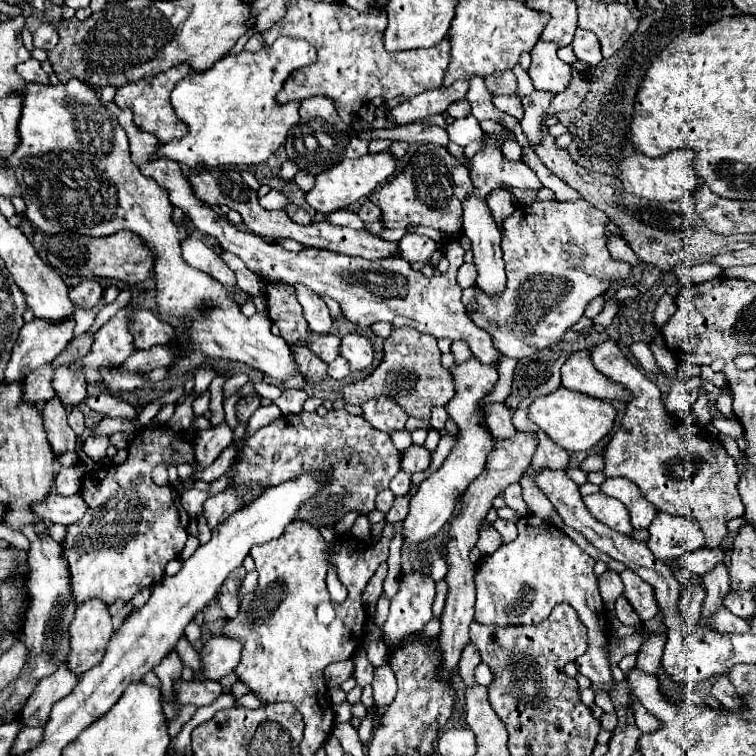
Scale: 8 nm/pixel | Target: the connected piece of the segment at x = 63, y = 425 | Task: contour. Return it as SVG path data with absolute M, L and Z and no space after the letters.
M51 398L45 404L43 416L45 416L47 438L49 438L51 448L55 450L55 454L61 456L67 450L75 450L77 436L67 424L67 410L61 408L61 400L59 398Z

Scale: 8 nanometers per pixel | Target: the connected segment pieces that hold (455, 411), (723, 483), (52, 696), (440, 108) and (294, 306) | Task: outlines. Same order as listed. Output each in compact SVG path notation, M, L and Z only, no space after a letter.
M471 358L469 362L451 368L451 374L455 378L453 380L455 396L451 398L451 402L445 404L445 410L457 422L457 426L461 430L461 438L459 438L457 446L453 448L453 452L445 458L443 466L437 472L433 472L429 478L425 478L419 484L417 494L411 498L409 516L403 522L403 544L405 546L417 546L417 544L429 540L431 536L439 534L439 530L451 520L451 514L455 510L455 496L465 492L469 482L473 482L473 478L477 478L481 474L481 470L485 468L487 454L495 442L485 420L477 414L477 404L497 382L497 376L499 376L497 368L481 366L479 362L473 362L473 358Z
M613 338L597 344L591 350L591 358L599 372L625 384L635 396L627 402L619 432L603 450L605 476L629 478L641 488L643 496L657 506L657 510L697 520L705 534L705 546L719 548L727 534L727 522L743 516L743 502L737 494L739 472L735 458L727 454L719 438L689 420L671 416L661 402L659 388L629 362Z
M59 666L55 674L43 678L37 684L19 716L21 722L25 722L25 726L45 726L53 704L71 694L77 682L79 676L75 672L71 672L67 666Z
M457 80L453 86L441 86L433 90L425 90L413 98L403 100L399 106L391 108L389 114L395 124L417 122L419 118L427 118L431 114L441 114L459 98L465 98L469 92L469 80Z
M267 284L265 288L267 304L269 304L269 318L273 324L279 326L281 336L289 346L295 346L307 338L307 322L297 302L293 288L285 284Z

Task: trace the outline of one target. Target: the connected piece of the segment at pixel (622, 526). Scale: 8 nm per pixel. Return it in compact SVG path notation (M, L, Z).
M603 492L591 494L583 498L585 506L589 508L589 512L603 524L611 526L613 530L621 532L621 534L631 534L633 526L631 526L631 516L629 510L623 502L619 502L613 496L607 496Z

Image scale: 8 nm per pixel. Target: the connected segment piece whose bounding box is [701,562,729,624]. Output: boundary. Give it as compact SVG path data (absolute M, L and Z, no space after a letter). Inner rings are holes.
M721 562L721 564L717 564L715 570L705 572L701 578L703 578L703 584L705 584L705 588L707 588L707 598L705 598L705 604L703 604L701 624L707 624L707 622L709 622L709 614L715 610L717 604L723 602L723 596L725 596L725 592L729 590L727 566Z

